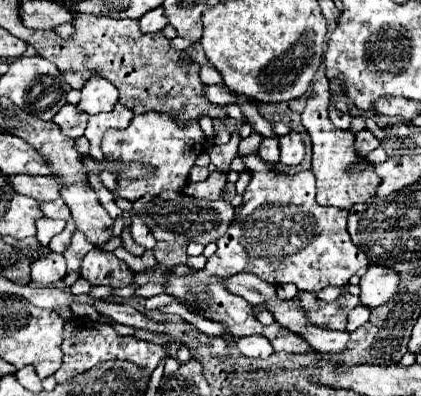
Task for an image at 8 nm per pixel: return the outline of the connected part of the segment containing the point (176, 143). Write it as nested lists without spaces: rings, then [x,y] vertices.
[[[146,112],[144,116],[134,116],[126,130],[106,130],[102,136],[102,152],[108,160],[116,160],[122,164],[140,162],[150,166],[150,176],[142,176],[144,184],[134,184],[128,176],[118,176],[116,194],[130,202],[140,200],[142,196],[160,196],[164,190],[182,192],[188,184],[190,168],[194,166],[196,156],[204,150],[206,138],[198,124],[180,126],[176,120],[168,120],[168,116],[156,116],[156,112]]]

